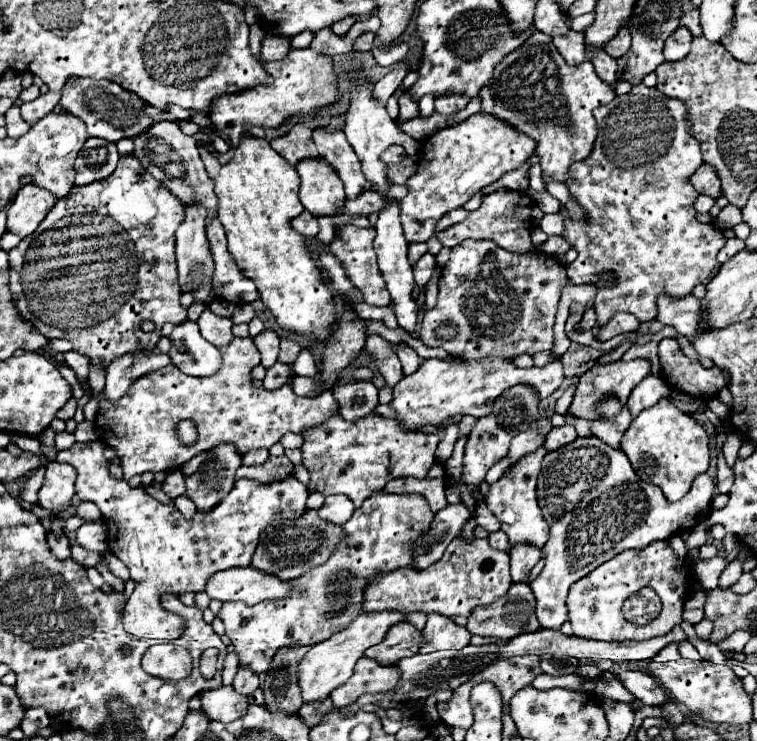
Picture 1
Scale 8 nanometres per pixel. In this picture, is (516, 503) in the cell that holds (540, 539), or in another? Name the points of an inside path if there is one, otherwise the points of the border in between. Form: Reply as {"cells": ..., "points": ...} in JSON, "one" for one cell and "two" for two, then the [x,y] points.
{"cells":"one","points":[[528,521]]}

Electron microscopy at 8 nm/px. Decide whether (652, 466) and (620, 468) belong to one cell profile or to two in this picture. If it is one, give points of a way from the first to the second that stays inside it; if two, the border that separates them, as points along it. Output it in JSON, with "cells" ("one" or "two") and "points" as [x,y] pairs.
{"cells":"two","points":[[621,449],[630,460],[638,477],[648,483],[657,485],[663,491],[664,497],[671,502],[680,501],[690,490],[694,477],[705,473]]}

